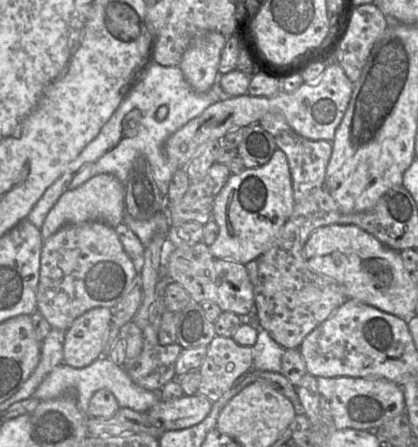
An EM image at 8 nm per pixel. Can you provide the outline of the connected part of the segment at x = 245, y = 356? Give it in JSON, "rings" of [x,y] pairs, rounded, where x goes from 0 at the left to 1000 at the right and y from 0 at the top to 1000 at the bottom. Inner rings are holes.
{"rings":[[[517,749],[476,823],[481,855],[467,884],[490,886],[512,902],[603,826],[605,776],[572,772],[555,754]]]}

